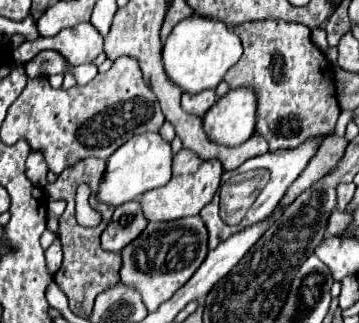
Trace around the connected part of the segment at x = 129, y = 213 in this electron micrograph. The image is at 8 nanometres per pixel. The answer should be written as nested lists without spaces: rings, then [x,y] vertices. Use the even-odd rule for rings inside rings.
[[[137,200],[121,204],[115,208],[115,214],[101,234],[101,246],[107,252],[121,252],[127,244],[131,244],[143,230],[149,220],[143,216]]]

